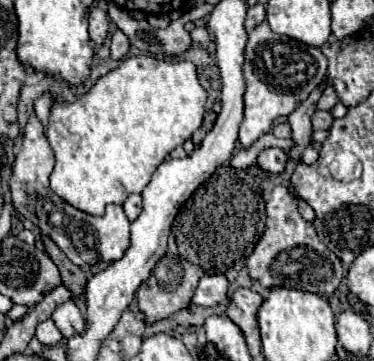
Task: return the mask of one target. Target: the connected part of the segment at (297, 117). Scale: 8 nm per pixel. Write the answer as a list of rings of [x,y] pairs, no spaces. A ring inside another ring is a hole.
[[[330,77],[326,79],[326,83],[322,83],[320,87],[316,87],[310,93],[310,97],[296,111],[292,111],[292,115],[288,117],[290,119],[290,127],[292,127],[292,139],[296,141],[296,147],[292,151],[288,151],[288,157],[294,159],[294,161],[300,161],[304,147],[310,143],[310,135],[312,135],[312,115],[316,111],[316,103],[318,103],[324,87],[328,87],[328,85],[332,85],[332,79]]]

